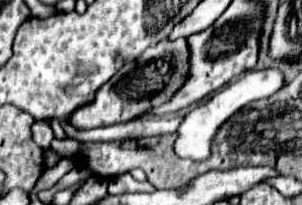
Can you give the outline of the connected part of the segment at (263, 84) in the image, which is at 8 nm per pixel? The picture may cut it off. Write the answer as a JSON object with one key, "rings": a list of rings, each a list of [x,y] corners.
{"rings":[[[264,68],[264,70],[250,70],[244,76],[240,76],[236,82],[224,86],[220,92],[216,92],[208,102],[196,106],[194,110],[190,110],[184,118],[184,122],[178,128],[178,138],[174,142],[174,152],[180,158],[190,158],[190,160],[206,160],[210,156],[210,144],[218,132],[218,128],[234,114],[238,112],[242,106],[254,102],[254,100],[262,100],[262,98],[270,98],[274,92],[278,92],[284,86],[284,72],[280,68]]]}

